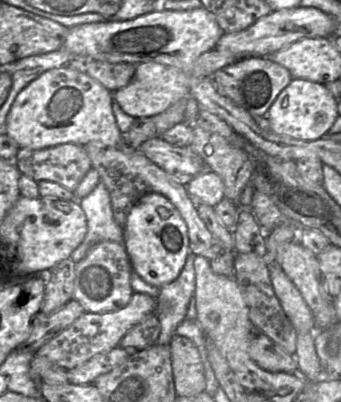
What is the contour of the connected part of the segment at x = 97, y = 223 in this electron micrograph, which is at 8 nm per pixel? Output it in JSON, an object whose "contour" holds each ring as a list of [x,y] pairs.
{"contour":[[[102,181],[79,203],[86,215],[87,233],[70,256],[74,263],[84,259],[89,250],[102,241],[123,243],[123,227],[114,219],[110,194]]]}

